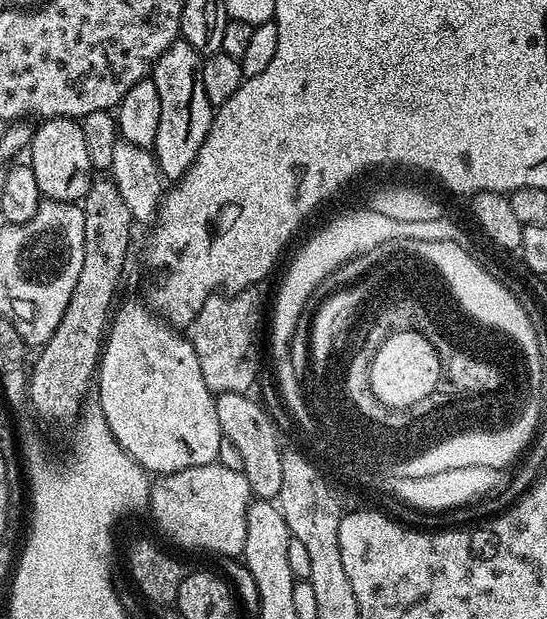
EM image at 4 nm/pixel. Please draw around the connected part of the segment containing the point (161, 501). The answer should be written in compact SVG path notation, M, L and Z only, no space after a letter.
M219 463L204 464L194 468L184 468L178 472L162 475L161 480L149 490L148 515L153 515L157 528L173 544L181 548L198 548L201 552L218 552L221 556L240 557L245 550L247 524L245 511L251 503L249 483L244 472L227 470L227 466Z

